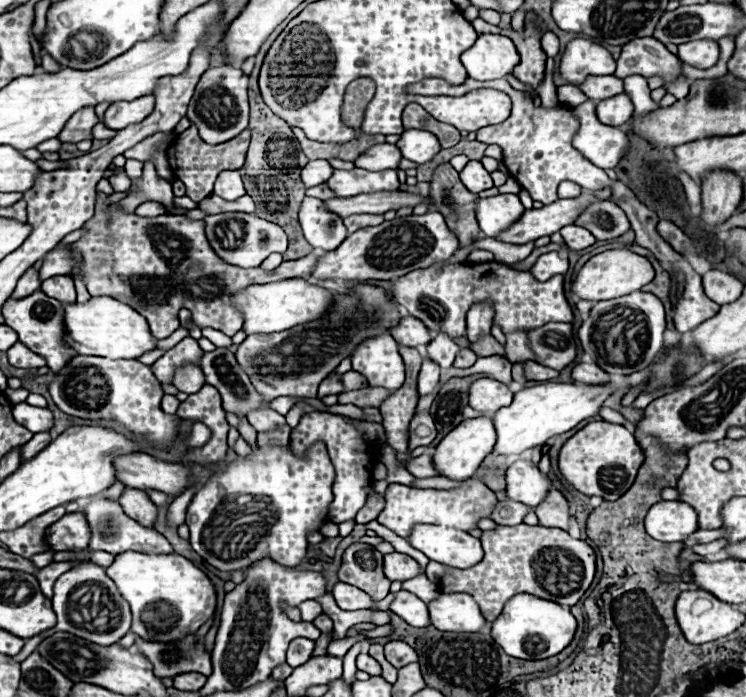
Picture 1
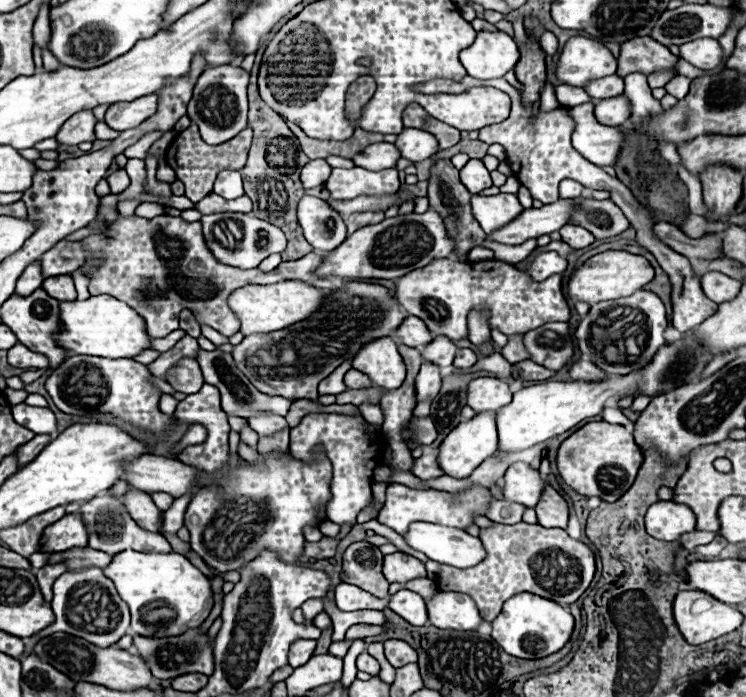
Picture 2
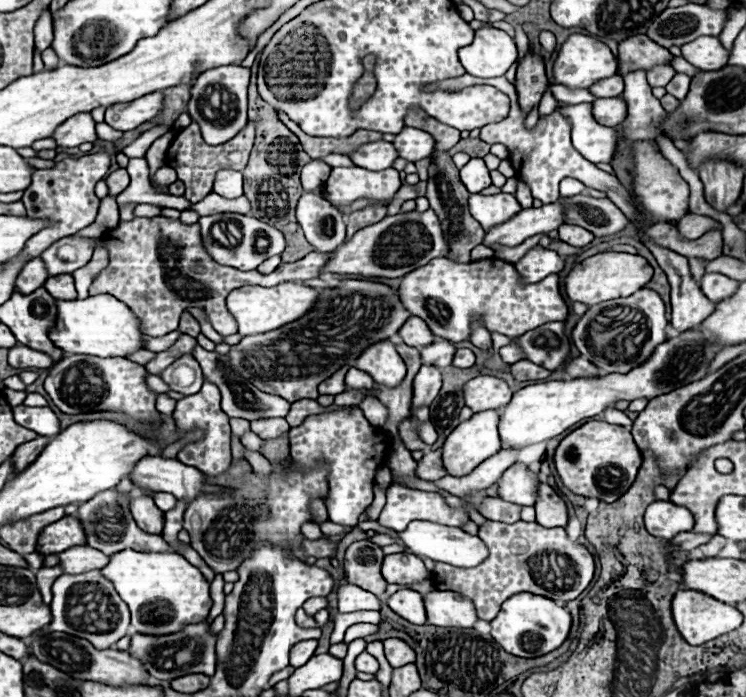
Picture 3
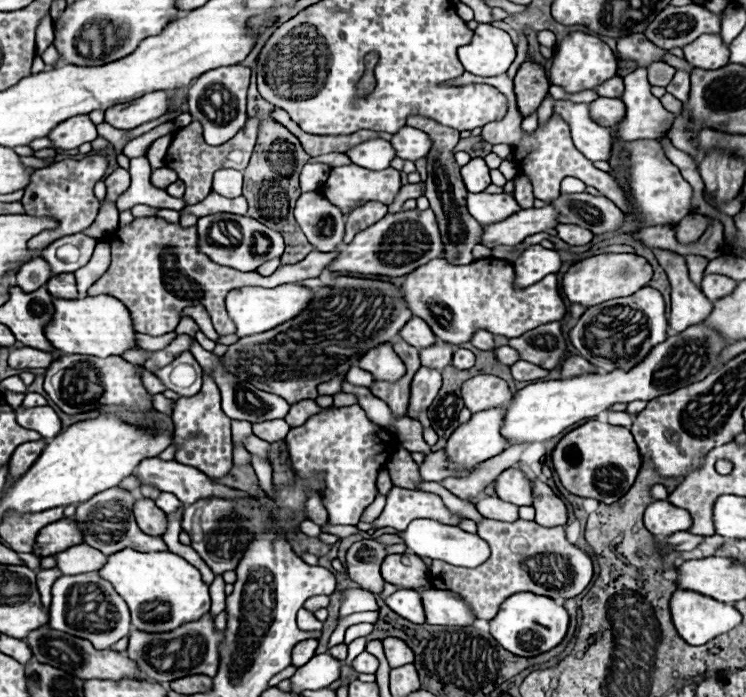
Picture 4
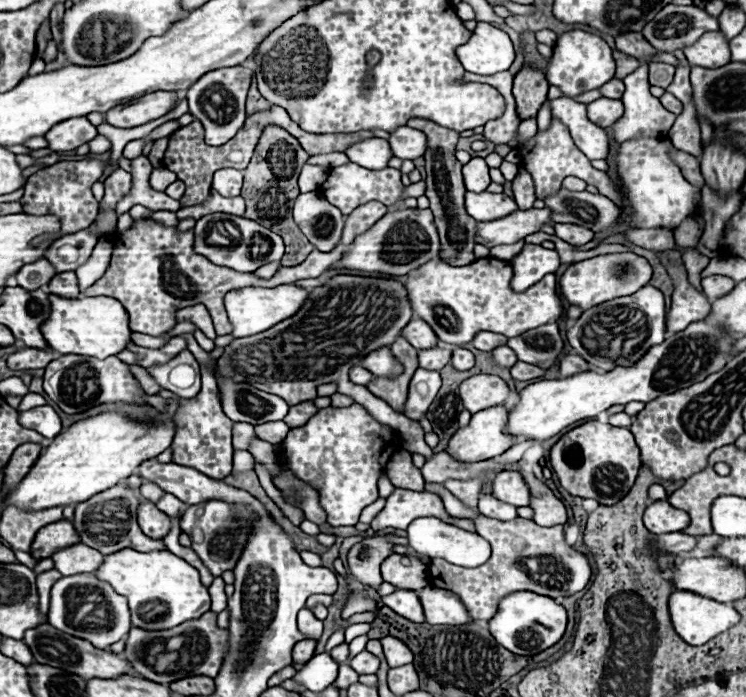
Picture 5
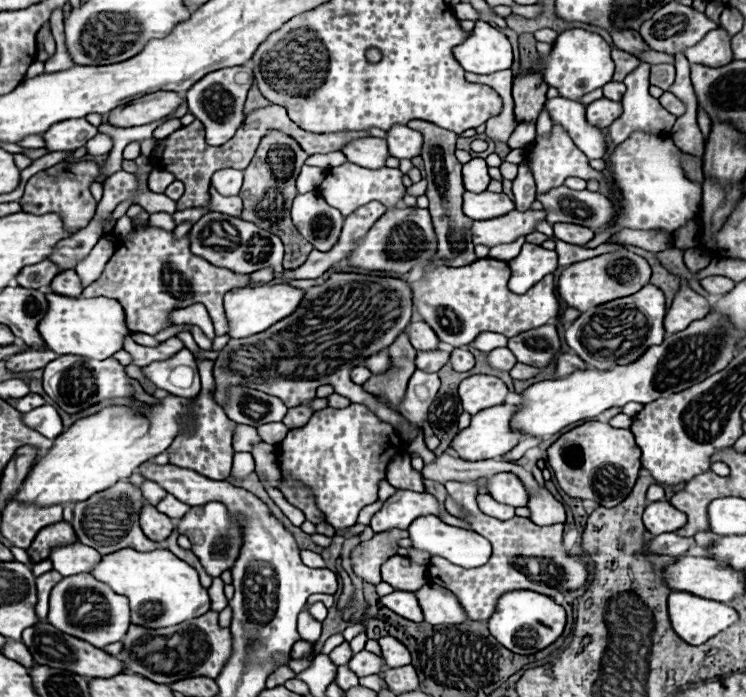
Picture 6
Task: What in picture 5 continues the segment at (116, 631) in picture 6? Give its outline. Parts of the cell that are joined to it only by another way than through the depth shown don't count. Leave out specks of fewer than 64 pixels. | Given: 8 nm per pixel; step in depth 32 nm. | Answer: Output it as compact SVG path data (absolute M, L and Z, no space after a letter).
M74 574L72 578L60 578L60 582L52 586L48 624L66 634L92 642L100 650L122 640L132 626L128 600L116 594L106 582L100 582L94 574Z

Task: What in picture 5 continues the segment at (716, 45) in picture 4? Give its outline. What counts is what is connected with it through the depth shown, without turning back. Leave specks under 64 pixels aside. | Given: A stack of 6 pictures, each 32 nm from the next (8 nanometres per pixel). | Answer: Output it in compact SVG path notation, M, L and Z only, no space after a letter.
M722 30L708 32L700 42L688 46L684 50L688 62L692 66L708 66L708 68L720 68L730 62L730 46Z

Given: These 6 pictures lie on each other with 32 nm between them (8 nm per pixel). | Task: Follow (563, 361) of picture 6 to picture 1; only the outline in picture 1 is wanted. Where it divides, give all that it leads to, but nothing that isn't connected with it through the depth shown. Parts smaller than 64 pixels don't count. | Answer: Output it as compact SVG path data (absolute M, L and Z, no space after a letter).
M580 362L572 368L572 378L578 382L586 382L586 384L610 382L610 376L604 370L600 370L596 364L586 364L586 362Z

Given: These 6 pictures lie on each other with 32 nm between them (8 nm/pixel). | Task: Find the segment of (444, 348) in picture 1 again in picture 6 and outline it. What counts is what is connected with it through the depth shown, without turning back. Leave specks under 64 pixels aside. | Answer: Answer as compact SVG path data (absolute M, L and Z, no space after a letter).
M434 350L434 352L418 352L416 358L416 368L424 370L424 372L438 372L446 362L448 362L450 354L442 352L442 350Z

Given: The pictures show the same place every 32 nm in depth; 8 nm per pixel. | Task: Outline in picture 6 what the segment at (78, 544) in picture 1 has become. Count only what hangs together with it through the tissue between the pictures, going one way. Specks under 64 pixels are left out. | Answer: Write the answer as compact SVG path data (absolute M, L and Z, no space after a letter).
M60 522L56 526L40 530L40 534L34 538L32 546L26 552L28 552L30 560L32 560L32 564L38 564L38 562L42 562L42 560L48 558L48 554L50 554L50 550L54 546L70 544L70 542L76 542L76 540L78 538L76 538L72 526L66 524L66 522Z

